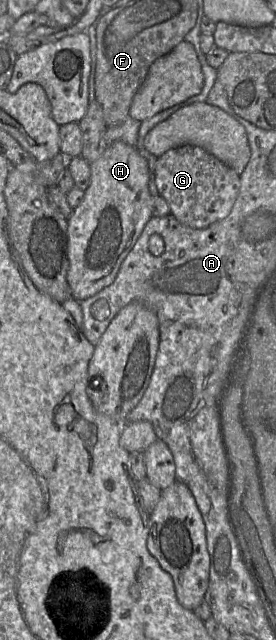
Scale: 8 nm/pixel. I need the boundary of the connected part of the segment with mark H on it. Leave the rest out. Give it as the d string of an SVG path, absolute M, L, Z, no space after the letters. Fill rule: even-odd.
M122 141L108 144L103 154L90 164L90 170L90 184L84 191L84 199L73 209L67 220L69 260L67 282L73 299L79 302L94 296L114 282L122 262L147 222L153 217L152 195L149 190L150 171L146 159L139 154L136 146L130 146Z

